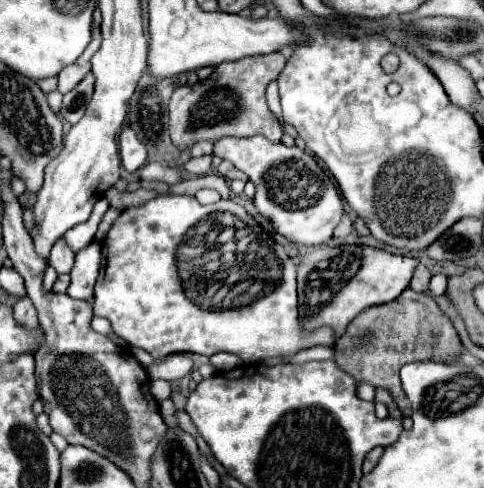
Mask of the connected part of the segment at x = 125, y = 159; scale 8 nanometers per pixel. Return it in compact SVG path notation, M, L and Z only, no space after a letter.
M126 127L120 137L118 137L118 143L120 143L120 157L122 157L122 165L126 171L136 171L144 165L146 161L146 149L144 145L138 141L136 133Z

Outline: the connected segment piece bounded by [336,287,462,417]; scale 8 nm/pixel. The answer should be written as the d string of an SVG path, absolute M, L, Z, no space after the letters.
M410 287L394 301L362 311L336 341L336 363L356 381L368 381L374 387L388 389L404 417L412 415L412 407L400 385L400 367L412 361L436 361L450 365L456 363L460 353L462 343L450 319L440 311L430 295L416 293Z

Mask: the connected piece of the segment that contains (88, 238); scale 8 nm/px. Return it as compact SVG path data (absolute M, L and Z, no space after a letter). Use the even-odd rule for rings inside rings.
M100 197L100 201L96 201L96 205L94 205L94 211L92 211L90 219L88 219L86 223L80 223L80 225L68 229L68 233L64 233L66 243L68 243L74 251L80 251L82 247L86 247L88 243L94 241L94 233L96 233L96 229L98 229L98 223L100 223L100 219L102 219L102 215L106 213L108 207L110 207L108 199L106 199L106 197Z

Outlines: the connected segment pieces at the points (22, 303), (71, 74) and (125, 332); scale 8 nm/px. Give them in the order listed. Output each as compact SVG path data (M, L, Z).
M20 297L14 305L14 319L26 327L38 327L38 317L32 301L28 297Z
M92 25L92 41L90 41L90 45L84 49L84 53L82 53L72 65L64 67L64 69L58 73L58 91L60 91L60 93L72 91L74 85L78 85L78 83L88 75L88 71L90 71L90 59L92 59L92 55L98 51L100 41L102 41L100 29L94 29L94 25Z
M160 195L140 207L132 207L120 213L112 229L108 231L104 243L104 269L102 269L102 279L96 281L94 287L94 315L104 317L112 323L112 331L128 341L134 347L140 347L148 351L154 359L164 359L166 355L172 353L198 353L198 355L214 355L220 351L234 353L238 355L244 363L260 363L268 357L280 357L280 355L292 355L300 349L314 347L314 345L334 345L334 333L332 329L316 329L314 333L304 333L300 331L298 325L298 299L296 299L296 265L292 259L286 255L284 247L278 245L246 211L242 205L234 201L220 199L218 203L212 205L200 205L194 197L188 195Z

